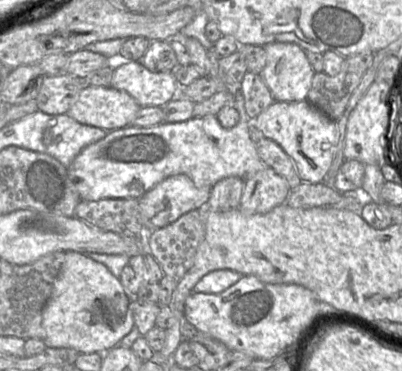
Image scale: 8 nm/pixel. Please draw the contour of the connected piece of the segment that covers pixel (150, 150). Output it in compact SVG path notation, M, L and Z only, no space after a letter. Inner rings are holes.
M239 84L232 89L234 108L239 113L239 121L232 128L223 128L216 115L205 115L182 122L115 129L85 147L67 168L80 199L138 200L162 180L179 174L188 176L197 187L212 188L224 178L246 179L266 168L250 136L252 119L246 113Z

